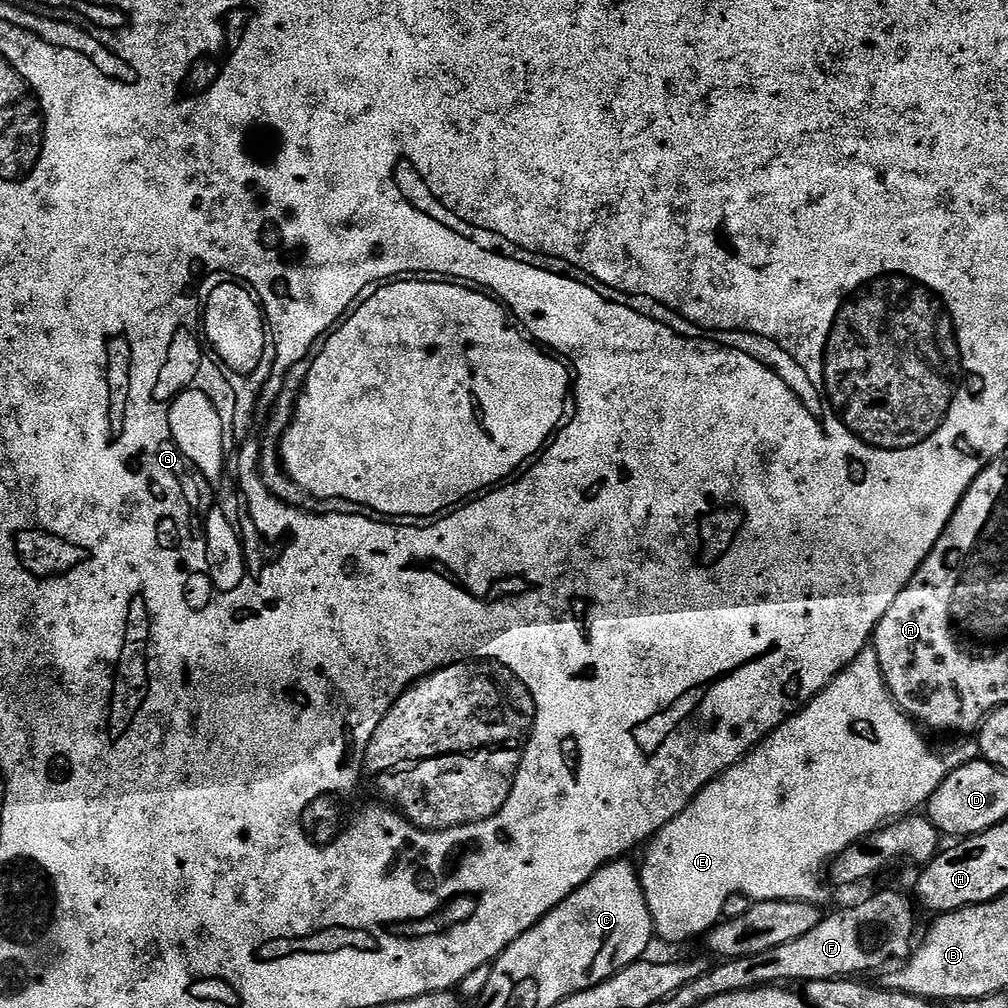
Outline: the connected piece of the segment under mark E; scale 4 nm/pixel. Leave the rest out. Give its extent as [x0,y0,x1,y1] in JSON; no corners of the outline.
[639,646,980,944]

